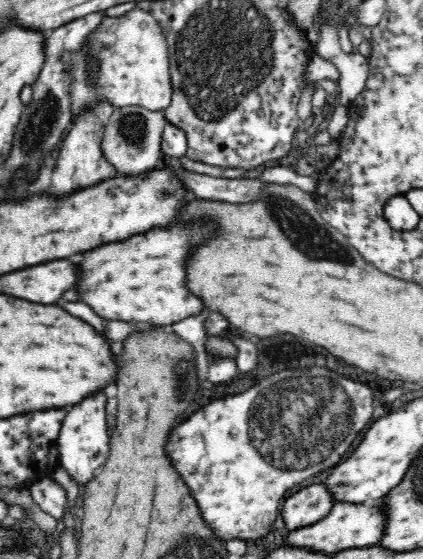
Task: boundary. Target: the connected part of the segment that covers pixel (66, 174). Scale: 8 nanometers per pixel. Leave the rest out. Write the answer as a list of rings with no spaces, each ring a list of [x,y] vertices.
[[[98,98],[73,117],[71,128],[61,144],[57,165],[53,171],[50,194],[56,196],[67,194],[119,175],[107,159],[104,159],[101,149],[104,126],[113,111],[112,102],[108,102],[106,98]]]

